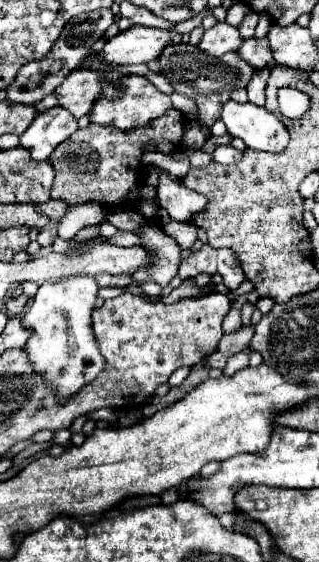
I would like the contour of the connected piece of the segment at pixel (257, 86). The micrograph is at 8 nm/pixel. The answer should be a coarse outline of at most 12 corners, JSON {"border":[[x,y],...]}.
{"border":[[260,69],[246,87],[248,101],[264,107],[270,69]]}

